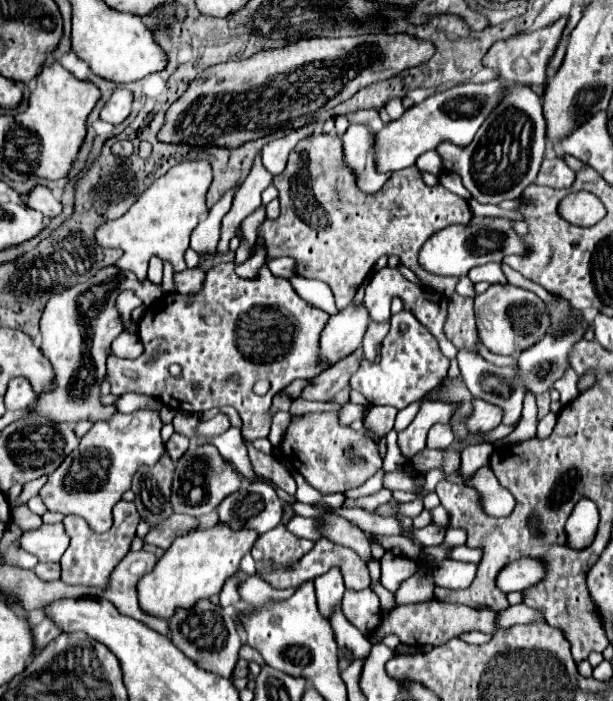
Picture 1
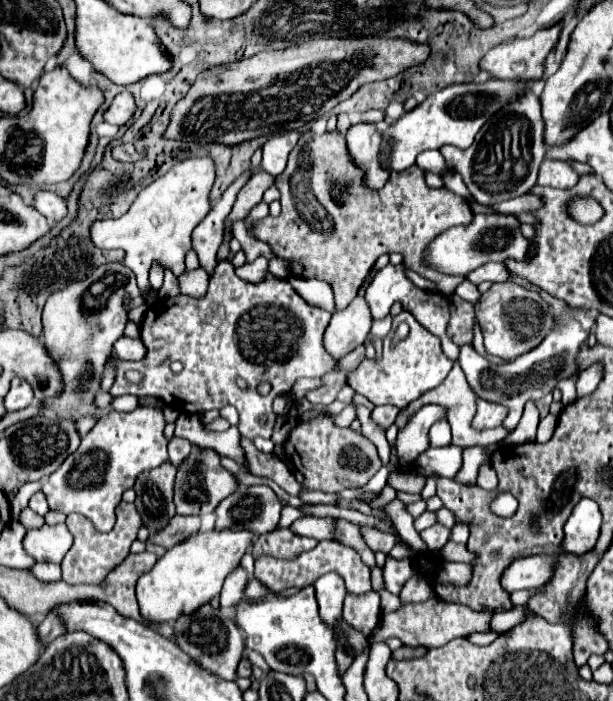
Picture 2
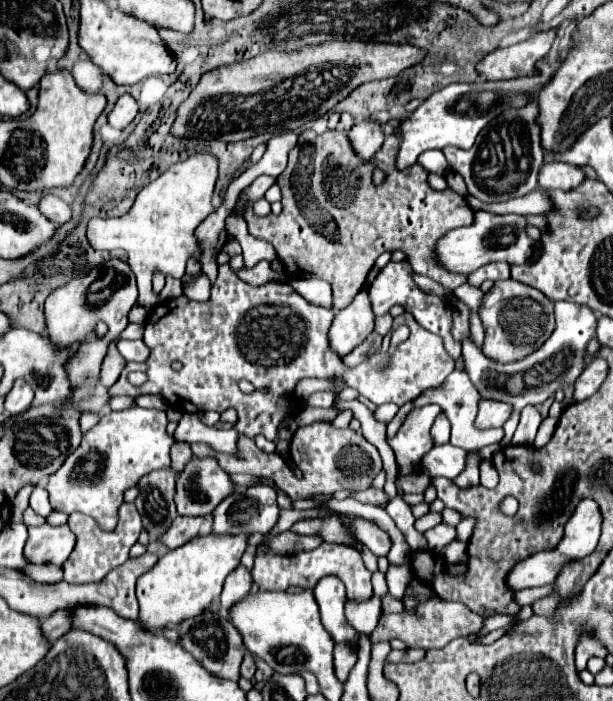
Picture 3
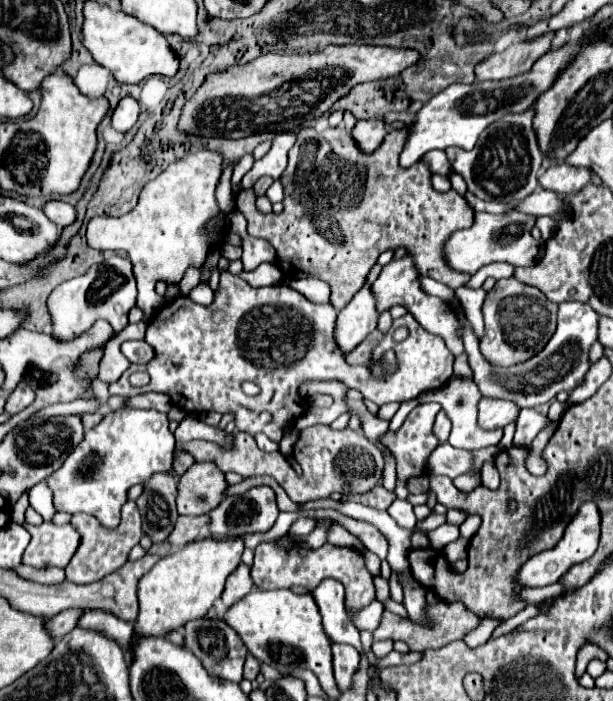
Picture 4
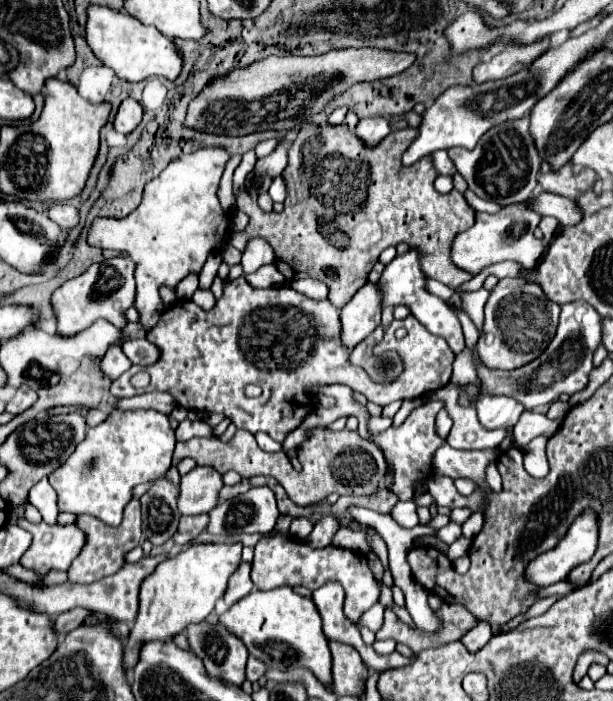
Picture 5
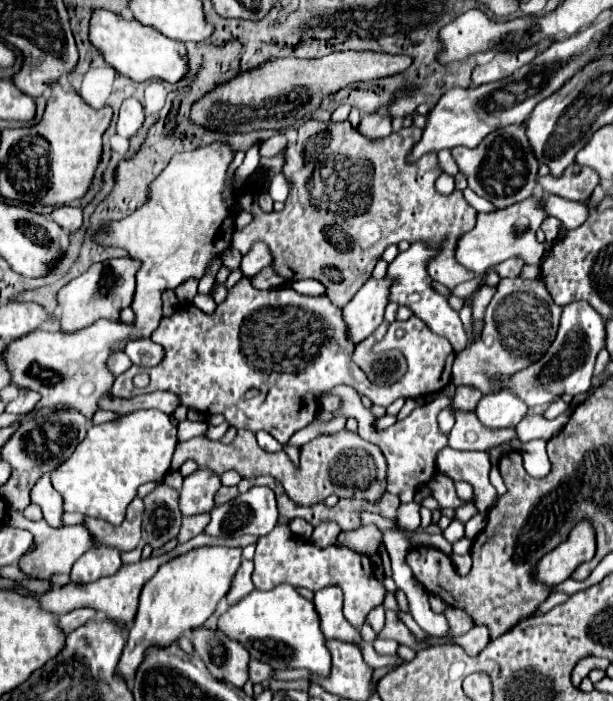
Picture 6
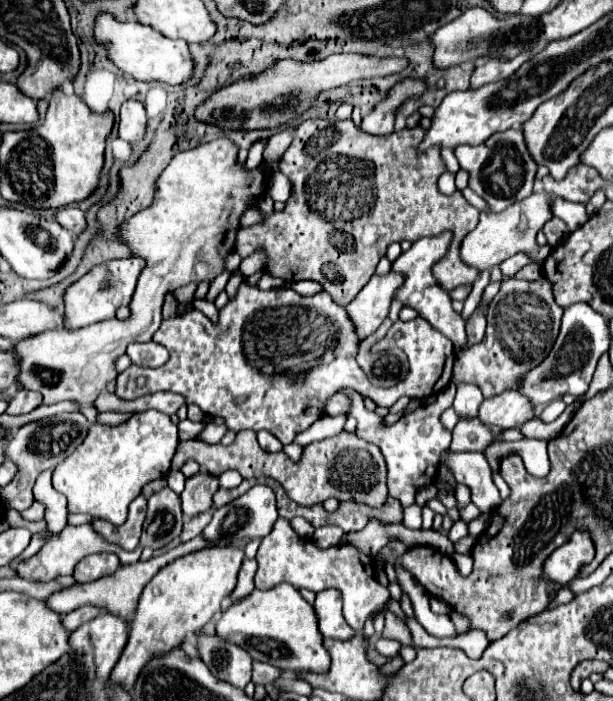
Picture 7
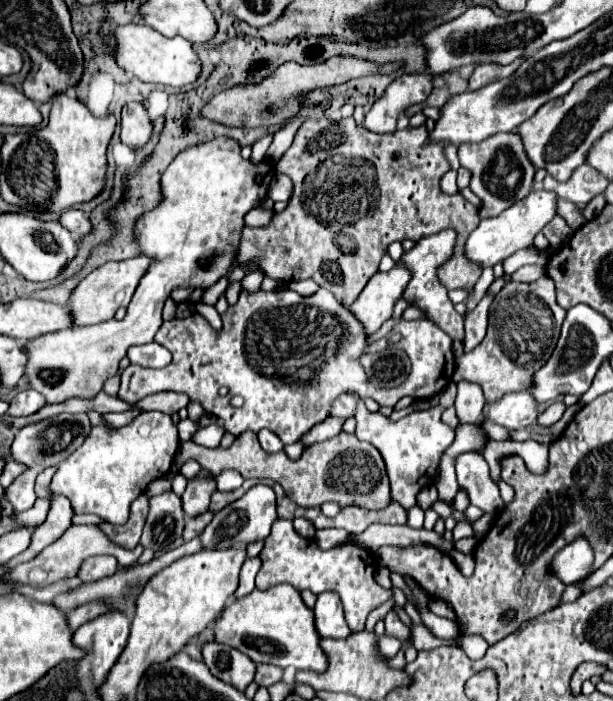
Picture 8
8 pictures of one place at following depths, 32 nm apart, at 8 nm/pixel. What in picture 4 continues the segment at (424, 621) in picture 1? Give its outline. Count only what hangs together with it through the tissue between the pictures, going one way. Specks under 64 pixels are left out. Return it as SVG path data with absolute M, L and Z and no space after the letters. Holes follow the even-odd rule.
M438 602L434 606L430 606L430 618L432 618L432 626L426 628L426 626L420 626L412 620L404 620L392 612L384 612L384 618L382 618L382 624L380 628L374 632L374 640L402 640L410 646L410 650L414 652L424 652L428 648L442 648L454 640L460 640L464 638L470 630L474 630L480 622L480 618L472 612L468 612L468 608L464 608L464 604L454 604L454 602Z

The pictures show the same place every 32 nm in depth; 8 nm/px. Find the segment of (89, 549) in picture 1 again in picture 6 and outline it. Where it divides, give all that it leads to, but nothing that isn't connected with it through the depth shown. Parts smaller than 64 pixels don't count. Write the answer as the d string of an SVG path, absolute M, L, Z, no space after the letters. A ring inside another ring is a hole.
M134 498L128 506L128 512L126 512L126 520L124 524L120 526L112 526L104 520L98 520L98 518L86 518L84 526L88 526L88 530L96 536L96 540L100 540L100 548L94 548L92 552L86 552L80 560L76 560L74 568L72 568L72 580L74 582L94 582L98 578L104 578L108 574L114 574L120 566L122 566L122 560L120 560L120 552L124 550L134 550L140 542L140 526L142 526L142 512L144 512L144 502L142 498Z

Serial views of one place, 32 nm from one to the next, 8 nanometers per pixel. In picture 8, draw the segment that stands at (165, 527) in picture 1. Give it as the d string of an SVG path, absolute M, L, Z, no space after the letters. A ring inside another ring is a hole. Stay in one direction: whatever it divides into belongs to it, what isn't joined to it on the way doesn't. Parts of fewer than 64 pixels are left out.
M204 512L204 514L200 514L200 516L196 516L196 518L186 518L186 528L184 528L184 540L188 542L188 540L192 540L192 538L196 538L196 536L200 536L202 534L202 530L210 524L210 520L212 520L212 512Z

